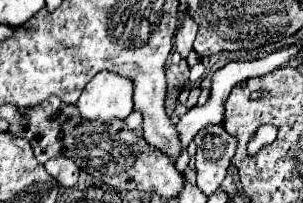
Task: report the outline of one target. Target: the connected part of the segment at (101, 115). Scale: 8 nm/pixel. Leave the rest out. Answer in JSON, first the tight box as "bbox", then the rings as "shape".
{"bbox":[76,71,134,121],"shape":[[[100,71],[84,87],[76,107],[80,109],[80,115],[90,121],[110,121],[114,117],[126,119],[134,109],[132,93],[134,85],[128,77]]]}

